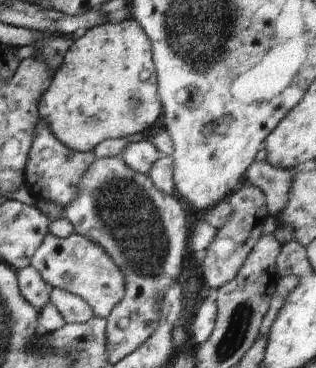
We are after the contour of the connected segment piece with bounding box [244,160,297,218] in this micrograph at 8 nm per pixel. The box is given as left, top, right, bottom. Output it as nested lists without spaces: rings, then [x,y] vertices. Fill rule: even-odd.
[[[266,160],[254,161],[246,169],[244,180],[264,193],[269,216],[276,218],[278,213],[286,210],[288,191],[296,172],[295,168],[276,168]]]

